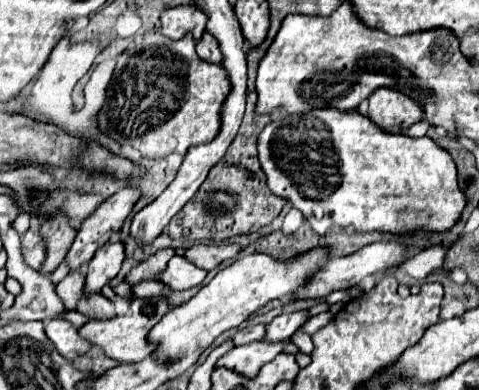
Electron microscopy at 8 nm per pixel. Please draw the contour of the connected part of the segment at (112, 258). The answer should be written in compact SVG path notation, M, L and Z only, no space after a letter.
M121 240L105 242L93 256L87 266L87 282L85 294L99 292L111 278L115 278L121 270L121 262L125 258L125 244Z

